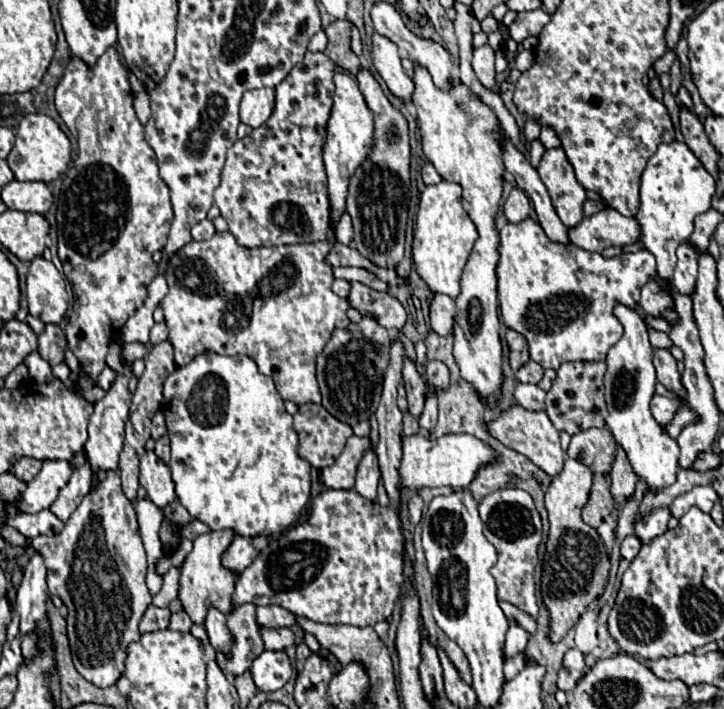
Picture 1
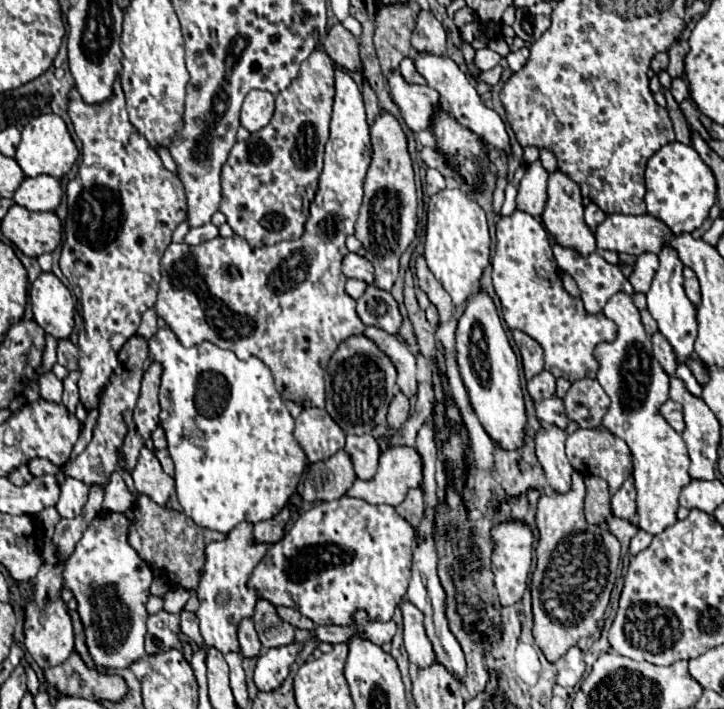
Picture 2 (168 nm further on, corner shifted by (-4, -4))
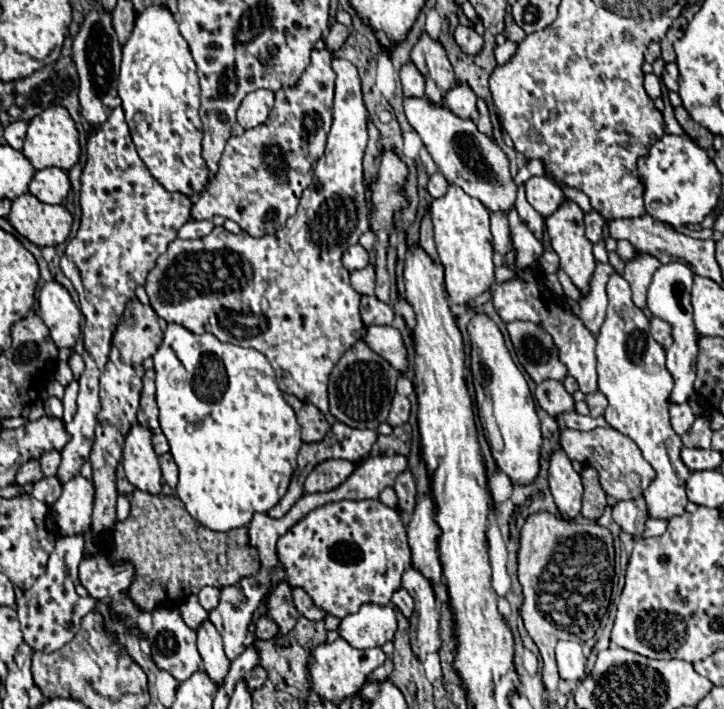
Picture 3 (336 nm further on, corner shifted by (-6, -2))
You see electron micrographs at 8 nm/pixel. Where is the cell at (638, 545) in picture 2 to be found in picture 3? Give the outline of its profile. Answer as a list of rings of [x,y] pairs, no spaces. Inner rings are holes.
[[[649,518],[647,520],[647,528],[645,528],[645,538],[651,538],[651,536],[661,536],[667,528],[667,520],[661,520],[661,518]]]

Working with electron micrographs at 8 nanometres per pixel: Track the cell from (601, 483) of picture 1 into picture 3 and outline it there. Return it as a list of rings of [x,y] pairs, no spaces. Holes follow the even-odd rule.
[[[585,466],[583,472],[581,472],[581,478],[583,478],[583,486],[585,486],[585,494],[583,494],[583,510],[581,514],[589,520],[597,520],[603,510],[605,510],[605,492],[599,484],[599,478],[597,478],[597,472],[595,468],[591,466]]]

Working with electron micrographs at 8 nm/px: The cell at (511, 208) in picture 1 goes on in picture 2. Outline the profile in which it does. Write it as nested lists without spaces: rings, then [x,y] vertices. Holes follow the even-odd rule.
[[[535,160],[523,180],[519,182],[519,192],[517,192],[517,210],[521,212],[527,212],[535,218],[541,216],[543,208],[545,208],[545,202],[547,202],[547,170],[543,168],[541,160]]]

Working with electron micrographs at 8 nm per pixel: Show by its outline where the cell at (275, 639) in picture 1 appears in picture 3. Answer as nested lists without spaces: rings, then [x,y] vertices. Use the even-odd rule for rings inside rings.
[[[281,582],[269,596],[269,612],[267,612],[277,624],[279,624],[279,632],[289,632],[297,618],[299,612],[291,600],[291,586],[287,582]]]

